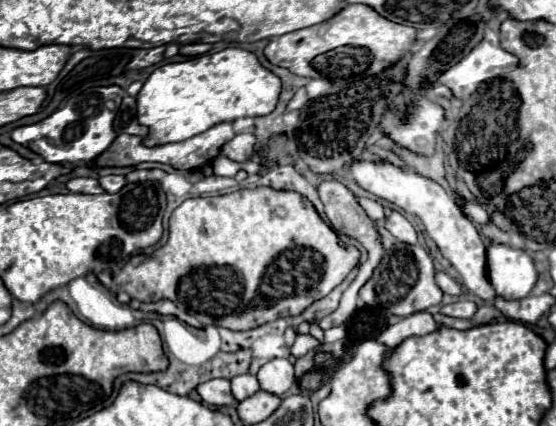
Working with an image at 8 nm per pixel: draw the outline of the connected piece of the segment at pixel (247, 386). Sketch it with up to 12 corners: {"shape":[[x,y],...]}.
{"shape":[[253,374],[231,380],[233,396],[241,402],[259,390]]}

